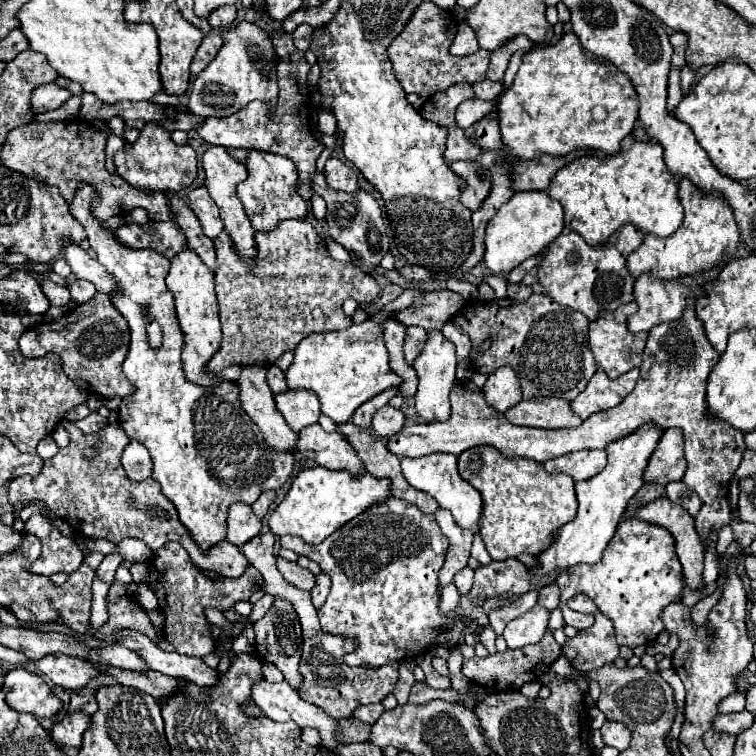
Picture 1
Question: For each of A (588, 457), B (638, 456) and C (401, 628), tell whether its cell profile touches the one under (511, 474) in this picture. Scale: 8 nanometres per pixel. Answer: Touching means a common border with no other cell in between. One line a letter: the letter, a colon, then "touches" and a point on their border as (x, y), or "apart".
A: touches (558, 472)
B: touches (567, 522)
C: touches (504, 559)

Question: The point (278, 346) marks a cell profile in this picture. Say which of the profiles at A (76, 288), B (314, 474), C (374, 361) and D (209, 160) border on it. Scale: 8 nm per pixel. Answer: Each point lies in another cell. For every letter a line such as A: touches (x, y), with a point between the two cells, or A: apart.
A: apart
B: apart
C: touches (321, 332)
D: touches (237, 254)

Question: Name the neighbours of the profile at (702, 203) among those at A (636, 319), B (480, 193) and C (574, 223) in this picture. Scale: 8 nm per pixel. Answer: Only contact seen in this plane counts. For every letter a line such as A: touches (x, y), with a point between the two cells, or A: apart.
A: touches (661, 278)
B: apart
C: touches (682, 219)

